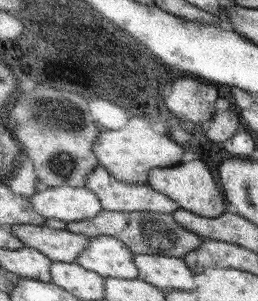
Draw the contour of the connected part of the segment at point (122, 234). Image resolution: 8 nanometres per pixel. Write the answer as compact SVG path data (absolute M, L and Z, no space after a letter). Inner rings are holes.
M102 209L94 218L66 223L66 230L87 237L117 237L133 254L149 254L182 258L201 246L204 238L182 228L171 214L160 212L114 212Z

